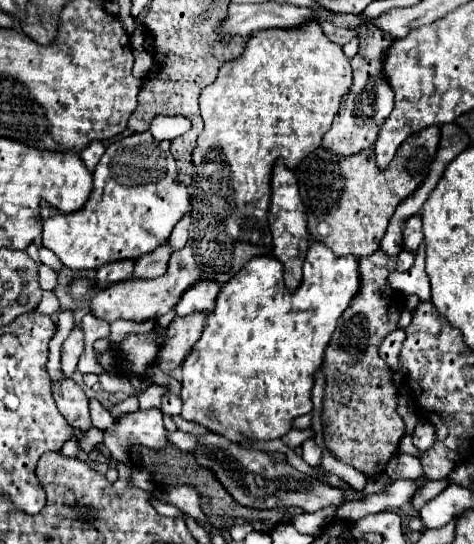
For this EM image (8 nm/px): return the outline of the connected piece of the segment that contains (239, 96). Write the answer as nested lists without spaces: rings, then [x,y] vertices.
[[[311,21],[299,29],[269,29],[251,33],[243,55],[225,63],[217,79],[199,95],[205,129],[199,135],[197,147],[191,155],[195,177],[191,183],[193,199],[187,245],[171,255],[167,273],[157,279],[127,279],[101,291],[97,291],[93,283],[81,279],[71,285],[71,295],[75,299],[89,297],[93,315],[107,323],[117,319],[141,323],[171,311],[179,303],[183,291],[193,287],[197,281],[217,281],[219,285],[225,285],[253,257],[273,255],[267,219],[273,165],[277,159],[283,159],[289,169],[295,169],[301,159],[321,145],[321,139],[331,129],[333,117],[339,111],[339,103],[347,89],[351,89],[351,63],[343,49],[323,35],[317,21]]]

